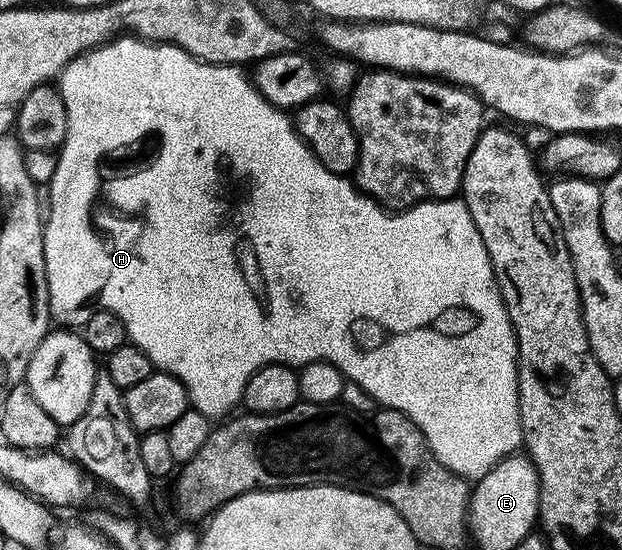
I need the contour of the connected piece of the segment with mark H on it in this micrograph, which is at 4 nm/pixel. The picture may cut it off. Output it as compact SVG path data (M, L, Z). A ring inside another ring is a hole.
M121 35L74 58L60 74L58 88L66 103L68 138L62 146L62 175L53 177L46 189L48 210L44 222L48 306L53 322L61 321L64 327L82 327L94 307L114 311L126 327L128 341L146 351L157 370L177 377L186 387L189 406L209 419L227 418L233 412L231 409L243 402L246 383L263 365L303 367L315 361L328 361L347 380L358 383L369 393L377 406L405 413L420 428L436 458L469 482L479 481L503 457L511 457L521 448L516 333L496 285L490 255L463 200L433 199L399 211L385 209L375 197L359 192L347 176L331 173L297 135L293 118L285 110L275 109L256 90L243 68L208 65L176 45ZM147 133L160 136L156 158L149 165L124 174L124 145L142 140Z

